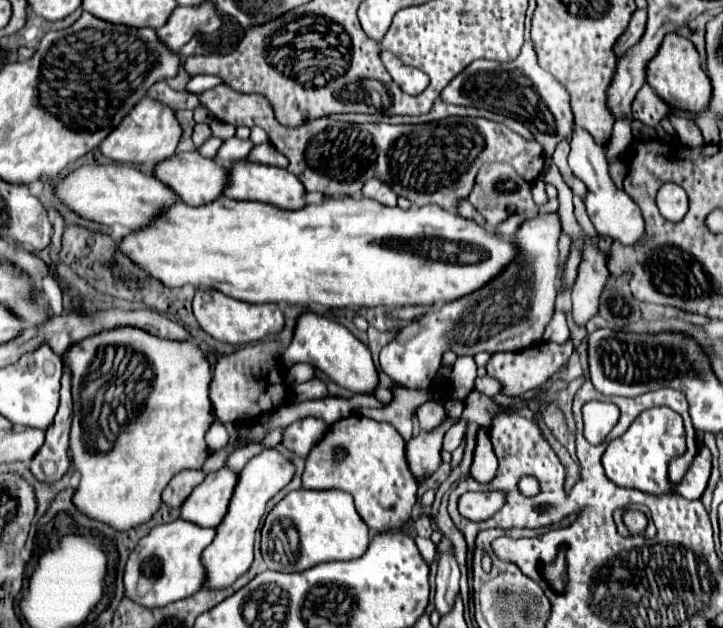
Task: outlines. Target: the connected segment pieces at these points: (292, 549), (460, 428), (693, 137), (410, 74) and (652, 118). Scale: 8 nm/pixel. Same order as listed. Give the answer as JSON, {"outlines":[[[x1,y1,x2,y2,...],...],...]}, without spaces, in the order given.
{"outlines":[[[304,488,294,490,274,506,274,510,266,516,262,528,262,558,268,570,276,570,276,572,304,572,310,566,318,566,322,562,356,560,366,552,368,544,370,544,368,526,362,524,362,518,358,518,350,494,340,490,320,490,320,492,304,490]],[[458,420,448,432,446,432,446,438,444,438,444,450,456,450,466,434,466,428,468,428,468,422,466,420]],[[672,116,670,122,672,122,676,134,680,134,680,144,682,144,682,146,696,148,696,146,702,146,702,144,704,144,704,138,702,138,702,134,700,134,700,128,698,128,692,120]],[[390,51,382,52,382,62,388,70,388,74,394,78,394,82,406,92,406,94,414,94,418,96,422,92,422,88,428,86,428,76,412,66,406,66,404,62,400,62,396,56]],[[642,86,642,90,638,90,632,102,632,118,654,130,660,128,660,120,668,114,668,110,670,106,666,106,666,102,662,102,660,98,656,98,650,86]]]}

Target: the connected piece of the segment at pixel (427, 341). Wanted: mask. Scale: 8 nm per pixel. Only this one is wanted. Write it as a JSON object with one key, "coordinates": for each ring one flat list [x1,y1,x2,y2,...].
{"coordinates":[[558,212,524,220,512,236,518,258,474,294,446,302,442,308,426,314,396,334,396,338,380,352,382,370,404,388,430,388,446,350,452,350,458,356,474,356,478,352,518,352,540,344,544,328,554,314,560,234,562,222]]}

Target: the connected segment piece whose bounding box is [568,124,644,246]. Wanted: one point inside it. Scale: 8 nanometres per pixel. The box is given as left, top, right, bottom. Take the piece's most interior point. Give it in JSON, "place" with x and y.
{"place":[612,211]}

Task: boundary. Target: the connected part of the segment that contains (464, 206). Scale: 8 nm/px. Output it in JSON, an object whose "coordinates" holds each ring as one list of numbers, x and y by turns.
{"coordinates":[[464,200,464,202,458,204,458,214,462,218,466,218,466,220,474,220,478,226,484,226,484,218,474,210,474,206,470,206,468,200]]}

